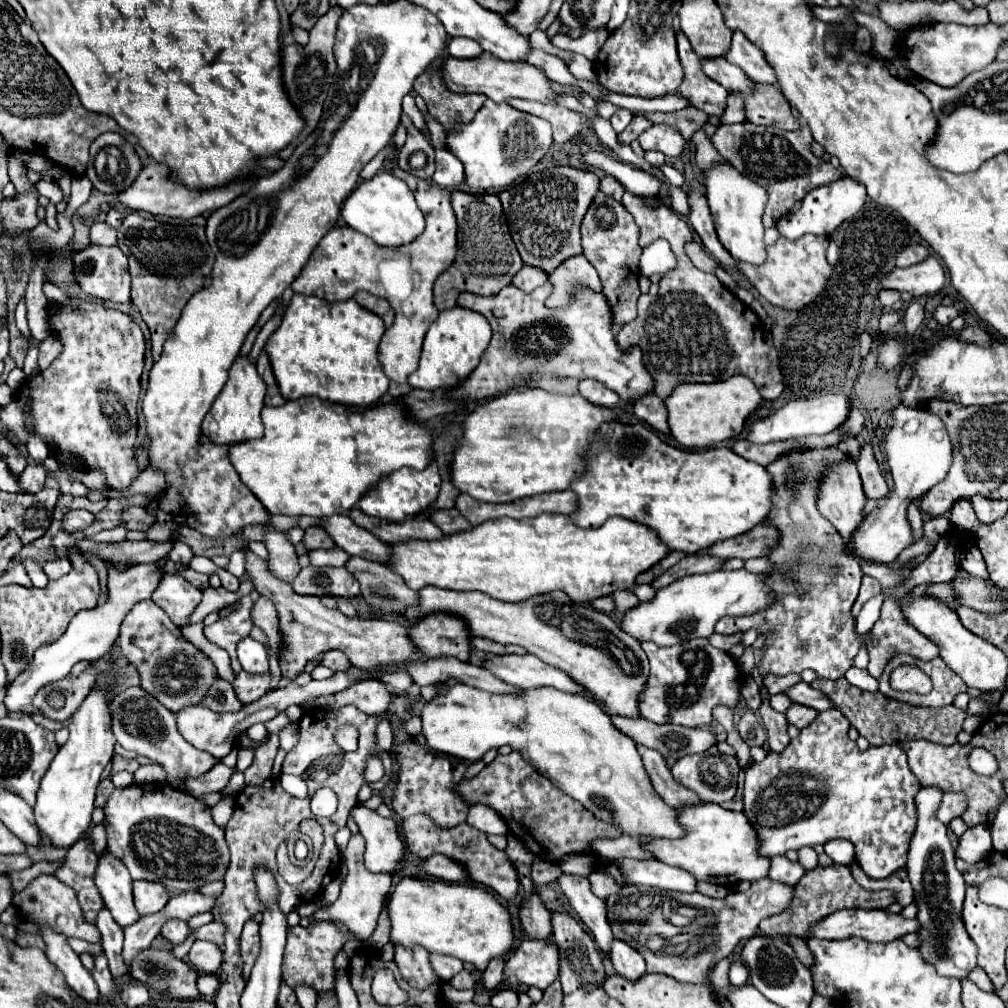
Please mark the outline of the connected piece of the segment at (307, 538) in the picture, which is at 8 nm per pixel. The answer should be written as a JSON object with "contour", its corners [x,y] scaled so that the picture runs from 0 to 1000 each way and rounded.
{"contour":[[[316,523],[305,525],[299,539],[303,541],[305,547],[309,547],[309,545],[328,545],[328,543],[332,543],[332,539],[328,537],[328,533],[326,533],[324,529],[320,529],[320,525],[316,525]]]}

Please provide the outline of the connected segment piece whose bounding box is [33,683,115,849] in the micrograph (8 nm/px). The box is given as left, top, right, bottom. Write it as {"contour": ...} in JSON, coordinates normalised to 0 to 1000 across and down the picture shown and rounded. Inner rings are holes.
{"contour":[[[96,678],[90,688],[84,691],[84,695],[80,697],[80,701],[72,707],[72,715],[68,717],[68,733],[64,739],[59,741],[57,749],[51,755],[51,761],[47,763],[45,771],[41,773],[39,785],[37,785],[37,795],[35,795],[35,814],[37,820],[43,828],[49,830],[51,838],[57,842],[68,842],[74,838],[74,834],[78,834],[78,830],[82,830],[88,822],[90,822],[90,807],[92,807],[92,795],[94,795],[94,785],[100,773],[102,763],[106,761],[106,757],[112,751],[112,741],[114,741],[114,731],[110,727],[110,711],[106,705],[106,695],[108,695],[108,682],[112,682],[114,678]]]}

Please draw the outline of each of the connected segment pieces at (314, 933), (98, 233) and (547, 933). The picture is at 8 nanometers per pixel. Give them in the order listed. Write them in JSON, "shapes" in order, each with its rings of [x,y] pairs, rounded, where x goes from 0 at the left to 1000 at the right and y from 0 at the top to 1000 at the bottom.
{"shapes":[[[[313,914],[307,920],[287,920],[285,922],[285,938],[283,938],[283,949],[281,949],[281,973],[293,981],[297,975],[311,979],[314,985],[332,983],[332,949],[342,938],[344,930],[324,914]]],[[[92,221],[88,235],[90,235],[90,241],[96,241],[96,243],[116,243],[116,227],[108,225],[106,221]]],[[[529,886],[527,892],[523,892],[515,904],[517,920],[523,926],[525,932],[533,934],[547,934],[549,918],[547,918],[547,906],[541,902],[533,886]]]]}

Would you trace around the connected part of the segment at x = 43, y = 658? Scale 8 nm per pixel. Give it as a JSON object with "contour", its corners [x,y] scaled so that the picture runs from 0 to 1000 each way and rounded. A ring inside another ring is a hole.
{"contour":[[[142,559],[142,561],[130,561],[126,564],[116,564],[116,563],[108,563],[108,590],[106,590],[106,598],[100,602],[92,602],[86,606],[78,606],[66,626],[55,636],[55,638],[43,638],[35,650],[33,656],[29,658],[29,662],[15,674],[11,676],[11,680],[7,682],[7,689],[5,689],[5,701],[11,707],[21,707],[23,701],[31,699],[31,693],[37,689],[39,684],[43,684],[49,678],[55,678],[63,672],[68,670],[70,662],[76,656],[94,656],[102,650],[106,650],[112,642],[112,638],[118,632],[118,622],[122,612],[130,606],[130,602],[140,596],[140,594],[148,594],[150,588],[154,586],[154,582],[158,580],[162,572],[162,564],[156,564],[154,559]]]}

